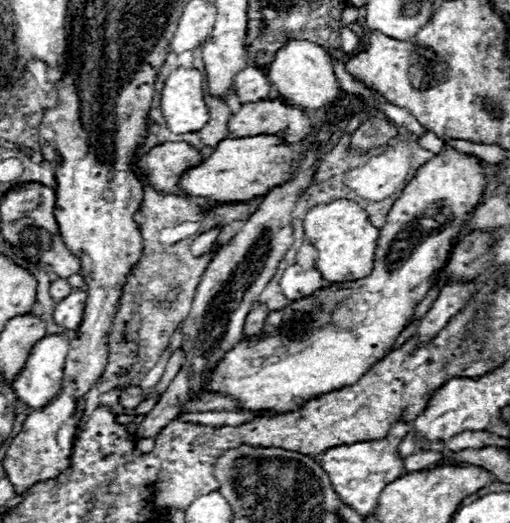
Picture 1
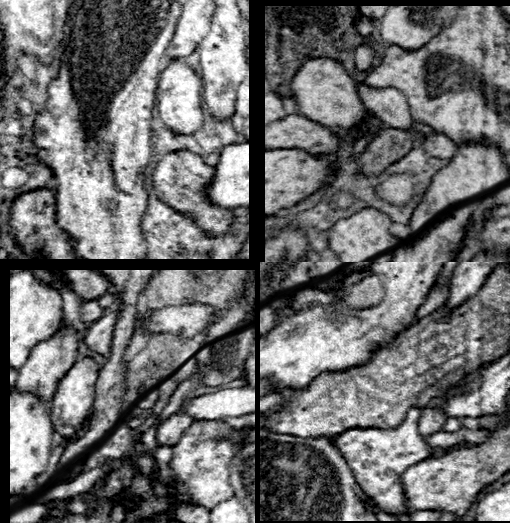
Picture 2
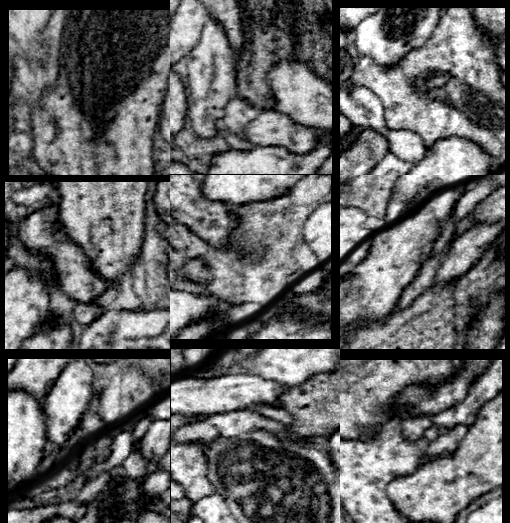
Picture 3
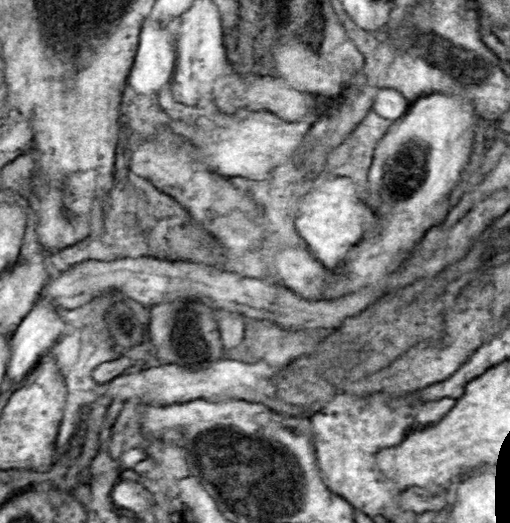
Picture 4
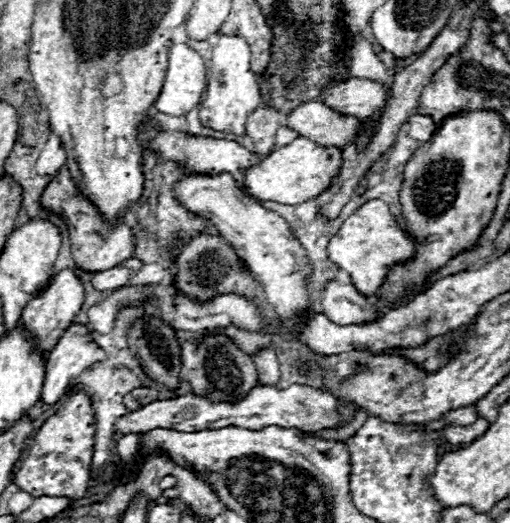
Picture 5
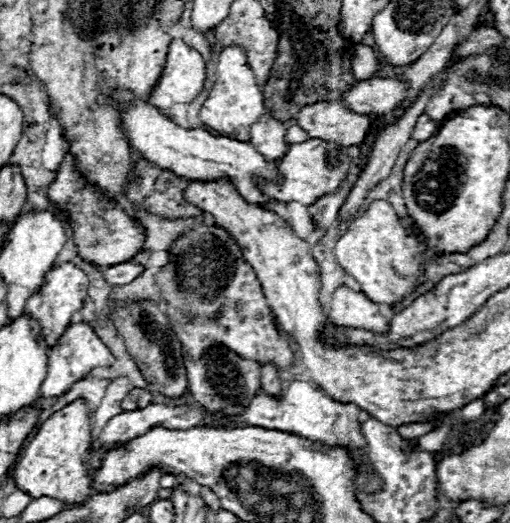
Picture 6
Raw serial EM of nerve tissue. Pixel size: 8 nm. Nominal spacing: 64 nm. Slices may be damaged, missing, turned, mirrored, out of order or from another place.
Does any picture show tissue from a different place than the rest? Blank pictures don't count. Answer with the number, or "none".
none

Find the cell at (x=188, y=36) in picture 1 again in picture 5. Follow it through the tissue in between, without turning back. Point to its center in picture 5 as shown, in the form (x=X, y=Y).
(x=211, y=8)

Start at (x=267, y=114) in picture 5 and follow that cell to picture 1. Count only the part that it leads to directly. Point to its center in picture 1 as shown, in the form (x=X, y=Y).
(x=252, y=85)

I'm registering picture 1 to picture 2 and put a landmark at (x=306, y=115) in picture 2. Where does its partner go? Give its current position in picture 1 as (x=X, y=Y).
(x=289, y=100)

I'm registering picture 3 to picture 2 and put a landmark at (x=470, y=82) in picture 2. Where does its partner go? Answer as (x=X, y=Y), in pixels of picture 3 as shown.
(x=447, y=91)

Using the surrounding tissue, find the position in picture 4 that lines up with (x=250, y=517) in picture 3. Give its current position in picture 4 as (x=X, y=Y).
(x=226, y=499)

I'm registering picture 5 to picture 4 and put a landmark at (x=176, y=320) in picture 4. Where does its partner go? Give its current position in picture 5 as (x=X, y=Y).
(x=208, y=345)

